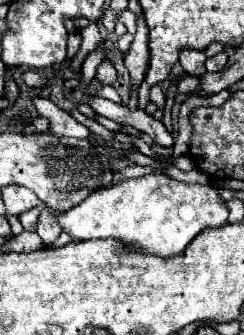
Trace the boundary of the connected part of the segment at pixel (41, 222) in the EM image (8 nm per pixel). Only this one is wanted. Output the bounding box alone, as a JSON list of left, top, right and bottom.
[36,207,60,245]

